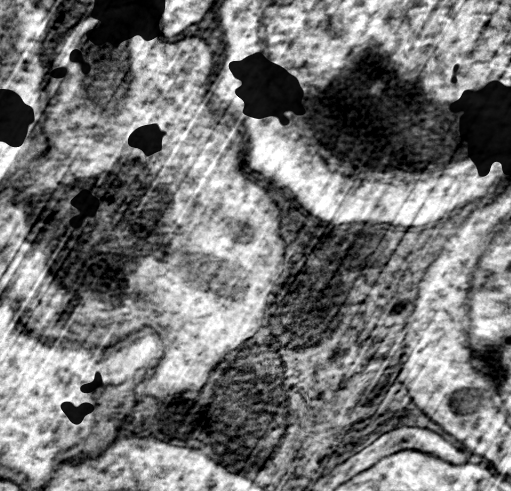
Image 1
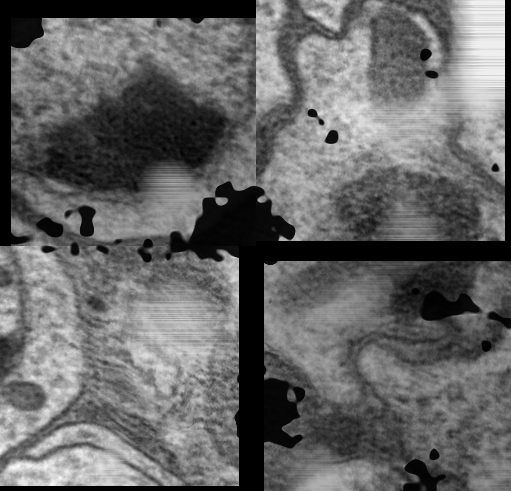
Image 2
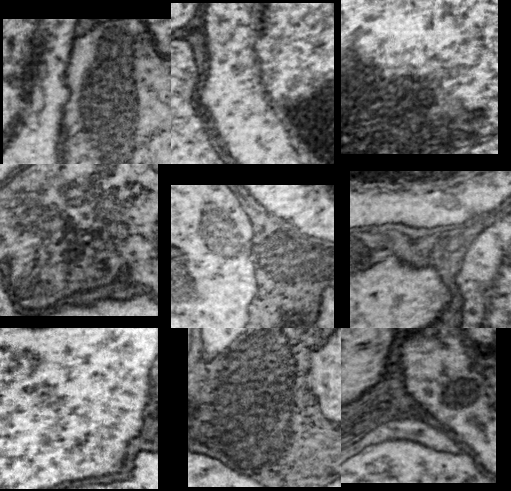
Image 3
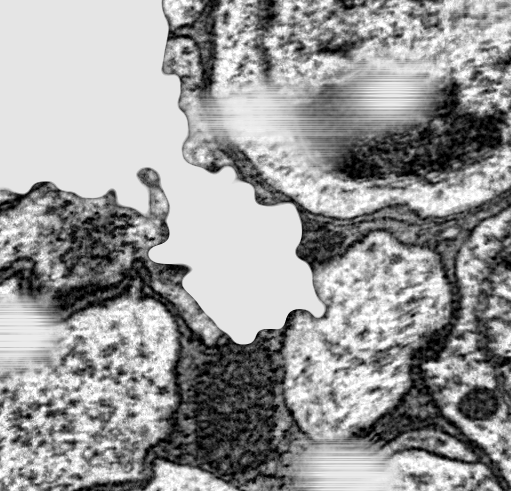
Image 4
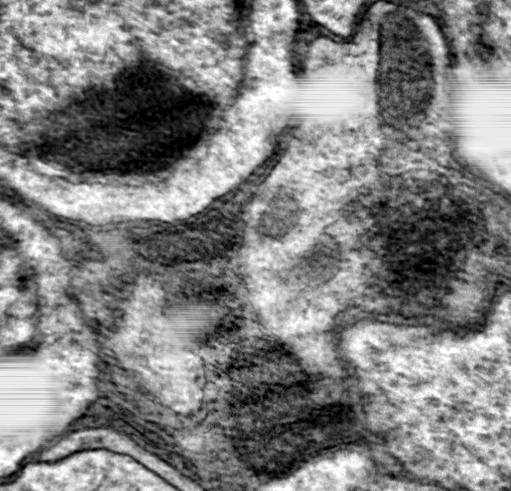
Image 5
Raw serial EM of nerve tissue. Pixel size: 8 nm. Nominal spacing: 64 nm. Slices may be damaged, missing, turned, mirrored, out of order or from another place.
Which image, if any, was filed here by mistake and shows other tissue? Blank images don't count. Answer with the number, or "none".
none

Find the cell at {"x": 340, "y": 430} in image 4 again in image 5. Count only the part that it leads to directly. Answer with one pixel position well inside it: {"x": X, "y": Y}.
{"x": 144, "y": 342}

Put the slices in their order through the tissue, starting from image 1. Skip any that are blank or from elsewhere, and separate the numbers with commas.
1, 2, 5, 3, 4

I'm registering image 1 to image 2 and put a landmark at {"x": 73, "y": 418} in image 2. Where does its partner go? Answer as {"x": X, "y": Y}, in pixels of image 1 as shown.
{"x": 420, "y": 423}

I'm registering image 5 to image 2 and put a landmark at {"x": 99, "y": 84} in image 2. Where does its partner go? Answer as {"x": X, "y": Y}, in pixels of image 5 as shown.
{"x": 89, "y": 67}

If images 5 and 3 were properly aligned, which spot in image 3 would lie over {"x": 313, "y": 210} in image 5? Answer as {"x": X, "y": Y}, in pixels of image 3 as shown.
{"x": 190, "y": 231}

